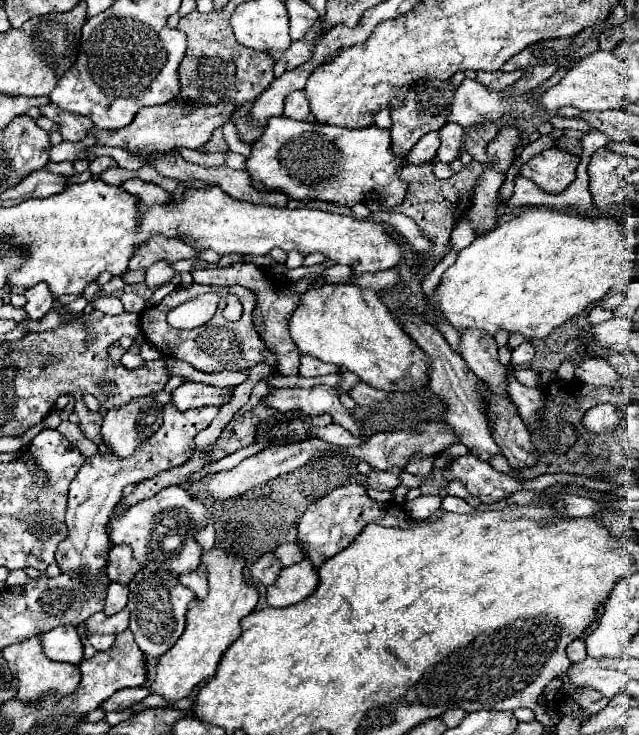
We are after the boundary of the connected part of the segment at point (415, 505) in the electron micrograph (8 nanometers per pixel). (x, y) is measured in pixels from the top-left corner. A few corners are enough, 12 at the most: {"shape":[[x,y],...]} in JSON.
{"shape":[[420,496],[406,504],[412,518],[430,518],[440,496]]}

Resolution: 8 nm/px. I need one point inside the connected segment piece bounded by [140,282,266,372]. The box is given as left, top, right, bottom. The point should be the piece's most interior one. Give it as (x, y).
(219, 345)

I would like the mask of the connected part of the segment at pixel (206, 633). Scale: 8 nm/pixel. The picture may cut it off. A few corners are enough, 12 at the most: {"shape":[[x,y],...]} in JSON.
{"shape":[[202,556],[208,596],[158,660],[150,690],[186,698],[216,674],[258,602],[244,560]]}

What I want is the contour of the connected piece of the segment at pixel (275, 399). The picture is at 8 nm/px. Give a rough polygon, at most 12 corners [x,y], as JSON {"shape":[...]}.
{"shape":[[330,386],[270,388],[262,404],[280,412],[330,414],[352,436],[362,426]]}

